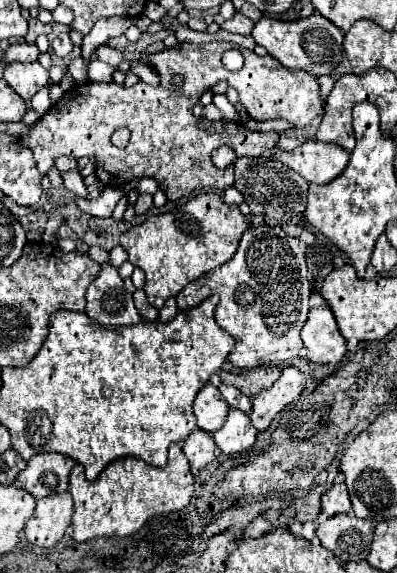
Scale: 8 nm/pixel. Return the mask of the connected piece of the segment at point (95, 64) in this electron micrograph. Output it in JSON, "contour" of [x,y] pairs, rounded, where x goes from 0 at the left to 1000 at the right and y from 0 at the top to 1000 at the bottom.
{"contour":[[[252,105],[229,106],[222,122],[222,138],[229,143],[275,145],[285,138],[285,129],[300,120]]]}

